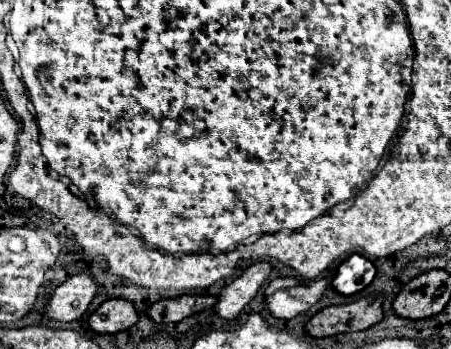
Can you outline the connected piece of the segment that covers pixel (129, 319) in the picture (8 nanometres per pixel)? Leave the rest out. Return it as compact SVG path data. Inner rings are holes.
M107 299L89 317L89 325L97 333L117 333L133 327L139 321L133 301L129 299Z

